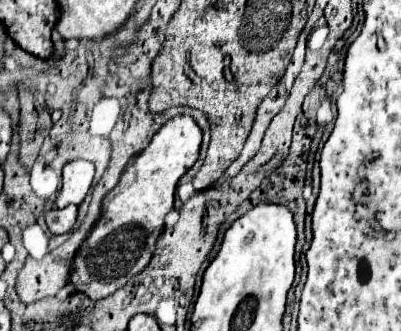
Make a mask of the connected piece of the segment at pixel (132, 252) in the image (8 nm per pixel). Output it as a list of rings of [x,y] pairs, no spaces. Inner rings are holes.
[[[173,117],[123,171],[119,183],[103,199],[99,221],[75,255],[71,283],[77,291],[93,299],[109,297],[149,265],[155,243],[165,229],[165,215],[173,209],[177,183],[197,161],[201,139],[203,131],[193,117]]]

